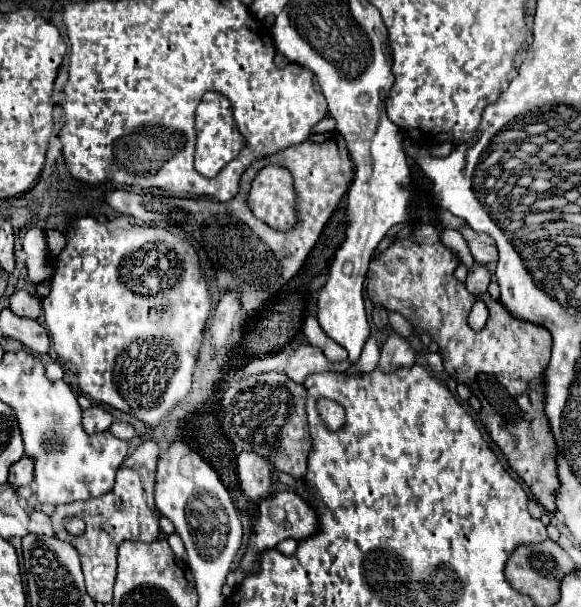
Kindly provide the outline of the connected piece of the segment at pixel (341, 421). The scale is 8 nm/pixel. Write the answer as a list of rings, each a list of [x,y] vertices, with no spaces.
[[[342,406],[338,408],[338,412],[330,412],[330,408],[324,410],[324,414],[318,414],[322,418],[322,422],[326,424],[326,428],[330,428],[332,432],[340,430],[346,424],[346,414],[342,414]]]

